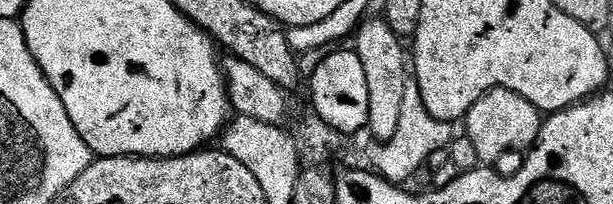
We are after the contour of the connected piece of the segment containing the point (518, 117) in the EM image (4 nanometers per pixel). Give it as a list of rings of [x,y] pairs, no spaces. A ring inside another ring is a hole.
[[[493,88],[478,99],[472,110],[468,110],[464,118],[464,135],[472,142],[472,146],[476,146],[479,165],[494,166],[501,156],[506,156],[509,152],[522,154],[533,148],[538,143],[543,123],[543,113],[532,106],[528,98],[507,88]]]

